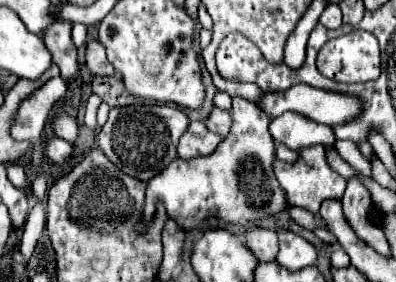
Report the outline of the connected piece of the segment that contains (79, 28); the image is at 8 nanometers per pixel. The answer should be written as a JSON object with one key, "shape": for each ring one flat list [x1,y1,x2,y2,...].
{"shape":[[80,23,72,25,72,41,76,47,82,47,86,43,86,35,88,35,86,25,80,25]]}

